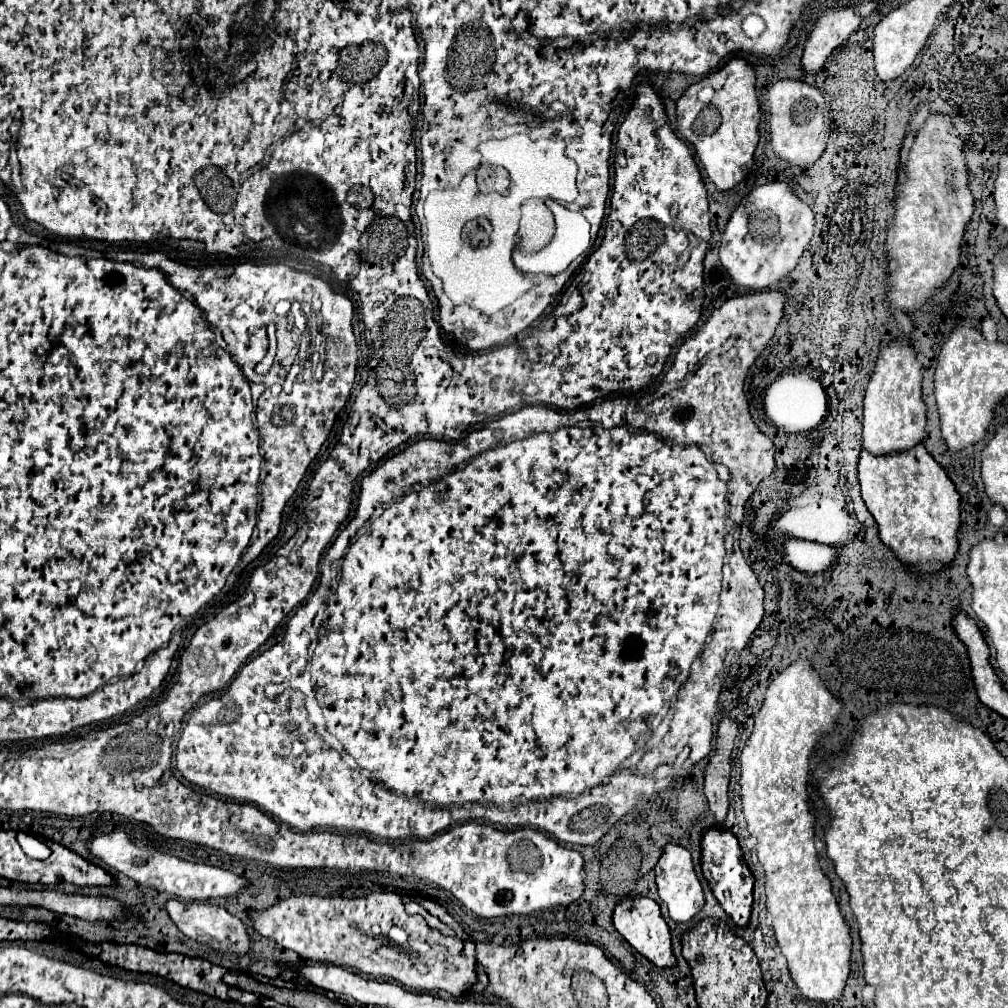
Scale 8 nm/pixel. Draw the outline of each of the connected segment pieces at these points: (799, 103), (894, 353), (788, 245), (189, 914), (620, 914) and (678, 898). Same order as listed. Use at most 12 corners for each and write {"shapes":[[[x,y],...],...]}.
{"shapes":[[[802,80],[768,90],[776,156],[814,164],[830,136],[822,94]],[[888,340],[864,394],[864,448],[922,442],[922,364]],[[786,182],[750,190],[720,262],[750,290],[776,286],[810,244],[814,212]],[[168,900],[172,922],[214,950],[250,950],[246,926],[208,902]],[[624,896],[614,928],[660,968],[674,964],[660,906]],[[666,844],[654,866],[658,896],[674,922],[704,906],[690,852]]]}

